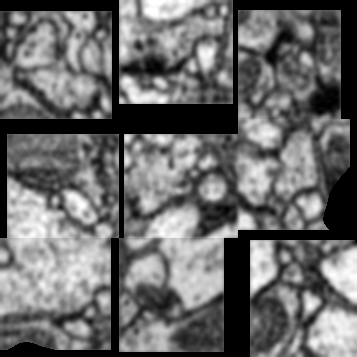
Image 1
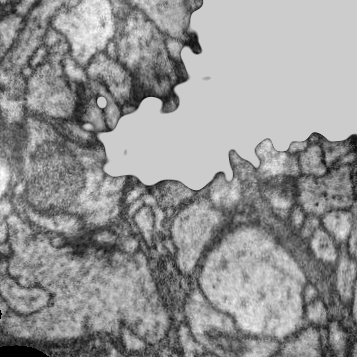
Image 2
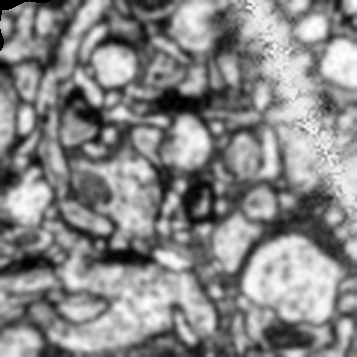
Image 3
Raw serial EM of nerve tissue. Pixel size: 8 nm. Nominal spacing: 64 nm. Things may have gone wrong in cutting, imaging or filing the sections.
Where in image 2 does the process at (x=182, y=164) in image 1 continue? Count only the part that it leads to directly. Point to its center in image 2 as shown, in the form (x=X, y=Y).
(x=175, y=192)

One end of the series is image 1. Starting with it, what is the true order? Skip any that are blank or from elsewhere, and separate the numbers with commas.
1, 2, 3

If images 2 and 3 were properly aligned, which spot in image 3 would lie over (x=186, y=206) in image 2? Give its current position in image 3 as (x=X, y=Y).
(x=220, y=226)

